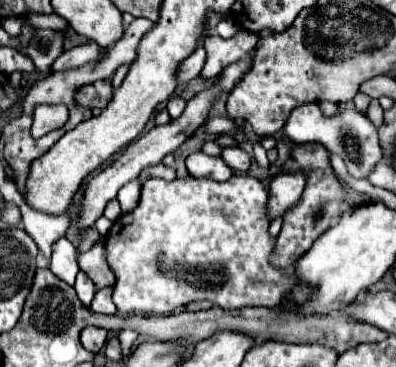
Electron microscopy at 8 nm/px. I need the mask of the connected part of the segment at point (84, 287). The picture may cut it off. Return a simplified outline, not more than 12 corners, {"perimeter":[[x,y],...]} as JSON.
{"perimeter":[[85,272],[77,274],[75,290],[79,300],[89,306],[95,284]]}

